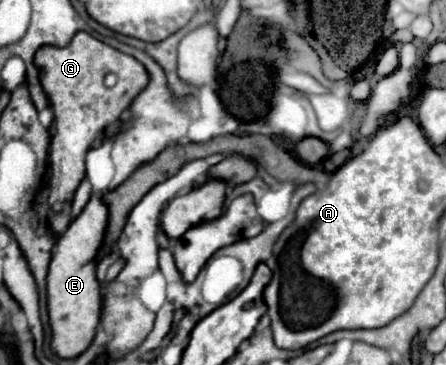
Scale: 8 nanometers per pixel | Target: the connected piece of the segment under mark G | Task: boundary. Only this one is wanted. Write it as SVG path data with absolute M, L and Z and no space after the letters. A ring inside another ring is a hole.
M78 32L64 48L42 46L34 56L34 64L40 70L40 84L54 110L52 140L48 148L48 208L52 208L56 202L72 202L76 188L84 180L88 150L102 142L104 128L116 122L134 96L148 84L148 72L138 60L96 40L88 32ZM110 72L118 76L118 82L112 88L104 84L104 76Z

